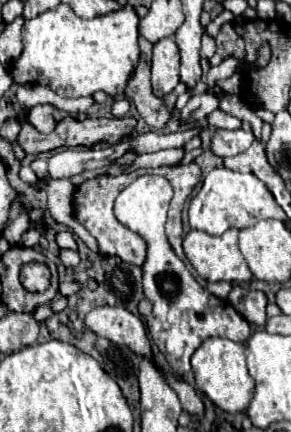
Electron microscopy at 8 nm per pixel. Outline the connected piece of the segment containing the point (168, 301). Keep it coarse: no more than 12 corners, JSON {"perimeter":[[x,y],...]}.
{"perimeter":[[140,175],[114,215],[148,245],[148,333],[172,371],[194,383],[190,357],[250,325],[208,293],[164,233],[172,185]]}

